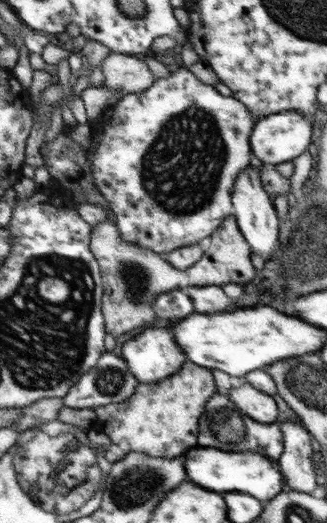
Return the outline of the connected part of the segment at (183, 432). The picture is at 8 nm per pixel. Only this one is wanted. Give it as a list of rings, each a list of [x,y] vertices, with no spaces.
[[[189,360],[183,368],[165,382],[143,384],[127,401],[97,408],[95,427],[104,432],[123,455],[141,452],[152,458],[175,459],[187,448],[197,445],[199,416],[205,412],[205,404],[217,392],[215,380],[209,369]]]

